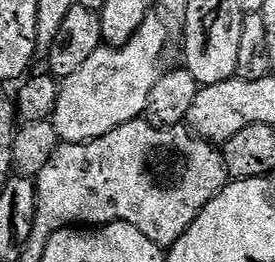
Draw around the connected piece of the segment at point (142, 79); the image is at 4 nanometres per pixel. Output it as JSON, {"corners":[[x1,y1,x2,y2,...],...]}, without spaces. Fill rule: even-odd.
{"corners":[[147,18,139,31,126,44,98,47,97,51,91,54,91,58,87,58,87,62,83,62,83,66,79,66,79,70,75,70,75,74,66,76,60,81,61,89,57,95,51,121,57,131,58,141,66,144,86,144,111,134,111,130,115,130,127,122,142,117,149,107,151,90,163,74,161,59,165,56,165,47,168,44,168,26,161,20]]}

